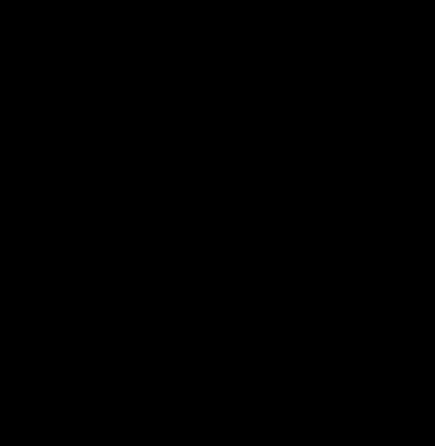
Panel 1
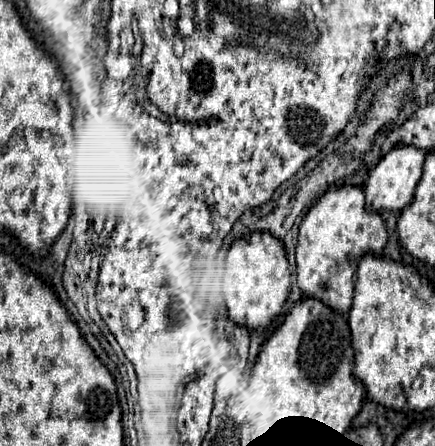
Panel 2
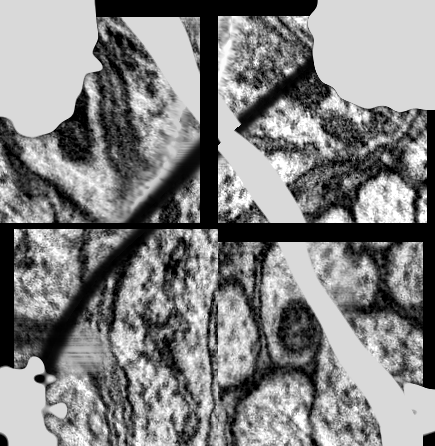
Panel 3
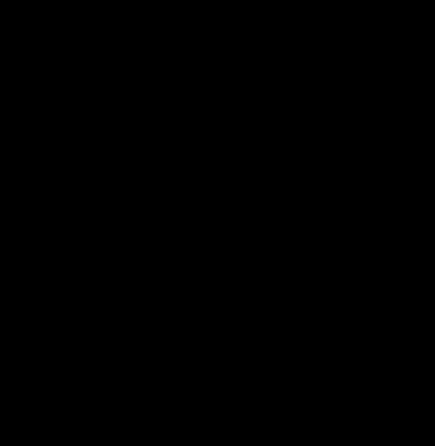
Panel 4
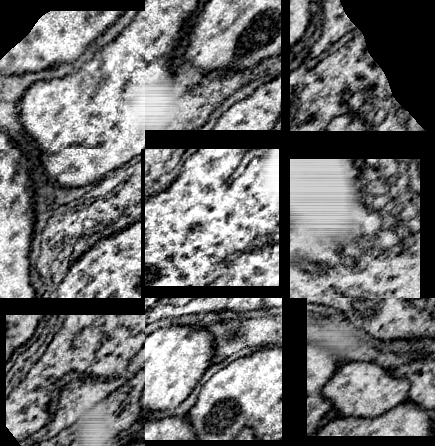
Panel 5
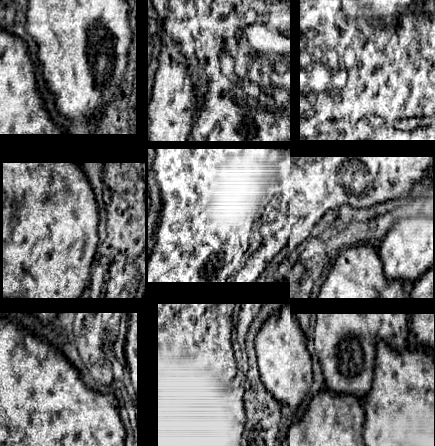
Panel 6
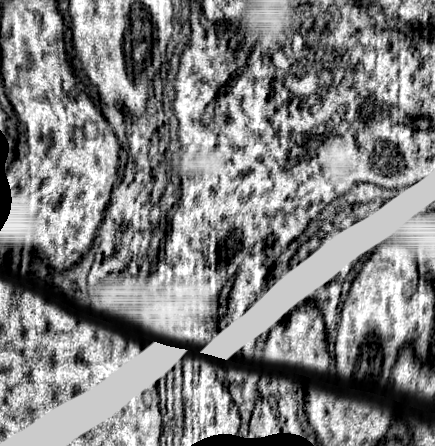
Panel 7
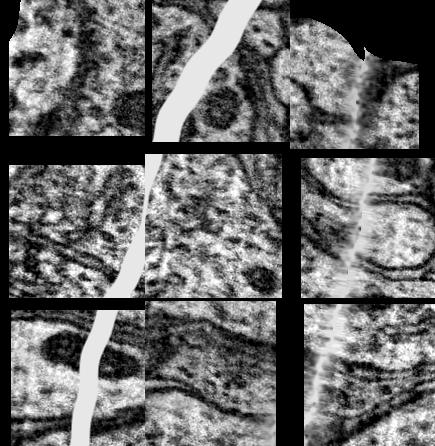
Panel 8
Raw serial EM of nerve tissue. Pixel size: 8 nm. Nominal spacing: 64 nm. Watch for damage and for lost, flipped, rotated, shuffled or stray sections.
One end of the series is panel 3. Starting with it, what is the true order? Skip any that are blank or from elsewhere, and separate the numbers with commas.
3, 8, 7, 6, 5, 2

